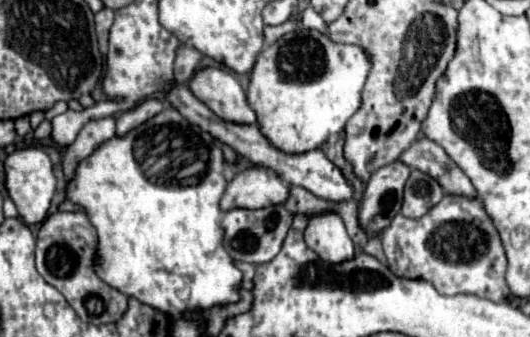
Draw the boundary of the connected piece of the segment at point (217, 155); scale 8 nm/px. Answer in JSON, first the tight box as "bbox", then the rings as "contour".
{"bbox":[67,106,243,320],"contour":[[[169,106],[163,112],[159,112],[157,116],[153,116],[151,120],[147,120],[147,124],[141,124],[139,128],[135,128],[135,132],[129,132],[125,138],[113,138],[105,144],[99,146],[99,150],[95,150],[87,160],[83,160],[75,172],[75,178],[67,184],[67,200],[77,202],[83,206],[83,210],[87,212],[87,216],[91,216],[91,224],[95,224],[97,234],[99,234],[99,260],[103,260],[103,268],[99,268],[99,276],[103,276],[103,280],[127,294],[129,298],[137,298],[139,302],[171,316],[173,320],[179,320],[183,314],[187,312],[205,312],[211,310],[213,306],[225,306],[225,304],[235,304],[241,300],[239,288],[241,288],[241,280],[243,274],[241,270],[235,266],[235,262],[231,260],[231,256],[227,254],[227,250],[223,248],[223,236],[225,230],[221,226],[221,218],[223,218],[223,210],[219,206],[219,200],[223,198],[225,190],[227,190],[227,180],[223,176],[223,168],[225,168],[225,158],[219,146],[215,146],[213,136],[209,132],[203,132],[199,126],[187,122],[177,108]]]}

